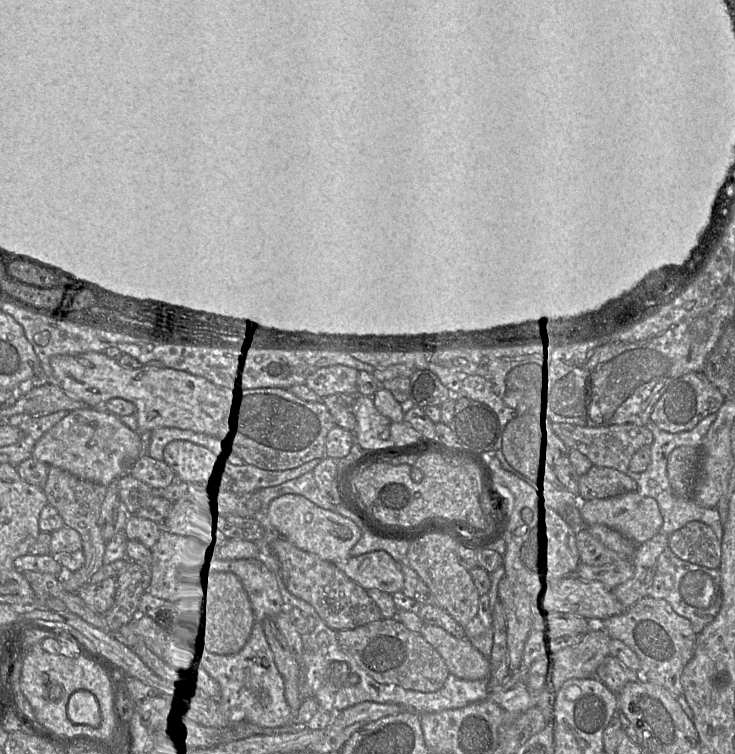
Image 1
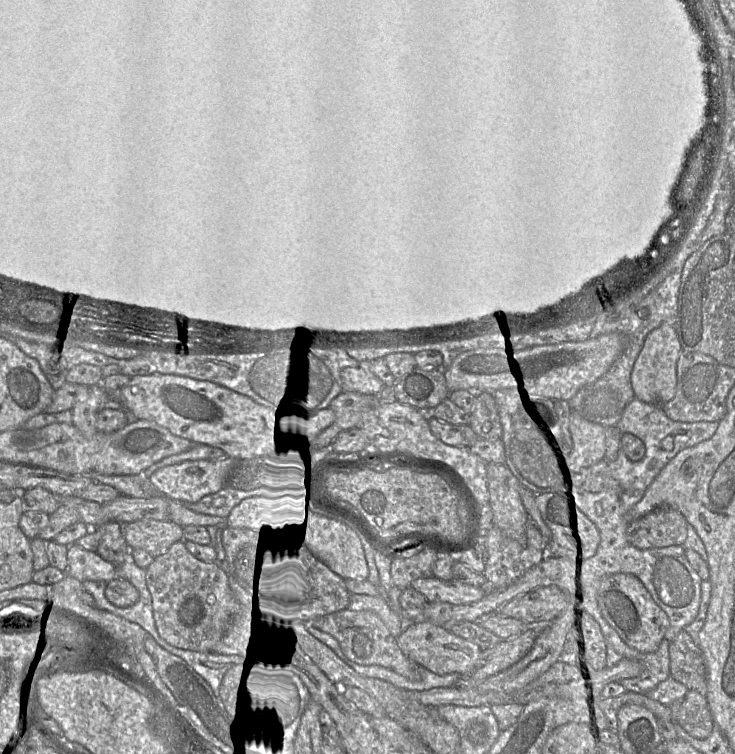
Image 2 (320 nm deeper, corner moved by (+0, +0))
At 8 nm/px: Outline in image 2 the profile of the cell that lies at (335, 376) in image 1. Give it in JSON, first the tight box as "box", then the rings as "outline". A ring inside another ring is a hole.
{"box":[341,361,385,397],"outline":[[[369,361],[359,362],[358,367],[347,367],[341,372],[342,391],[378,397],[385,384],[371,372]]]}

